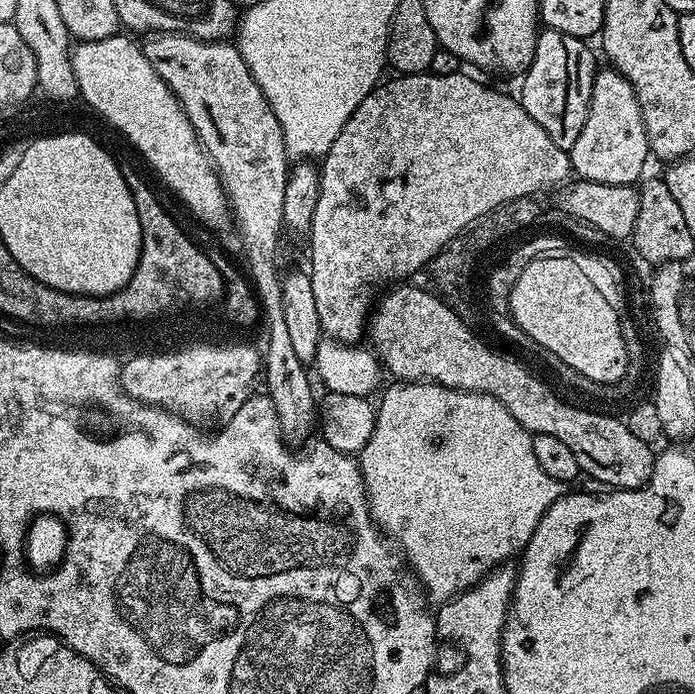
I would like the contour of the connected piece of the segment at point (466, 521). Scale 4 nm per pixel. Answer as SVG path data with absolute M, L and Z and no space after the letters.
M396 382L391 386L393 388L381 398L380 402L378 401L373 433L370 434L369 441L358 453L360 473L368 495L368 509L372 512L372 519L375 520L376 527L389 541L394 542L395 547L402 553L407 567L420 581L420 586L425 593L433 601L443 602L457 596L459 592L474 587L493 568L499 568L501 564L519 557L524 547L530 542L542 514L546 514L546 510L550 510L550 506L554 506L554 502L559 496L564 495L566 488L565 485L558 482L558 478L550 478L550 474L545 474L542 466L538 466L538 458L534 458L534 446L532 445L533 433L527 432L514 418L514 414L510 414L510 410L506 410L506 406L502 406L502 402L498 402L493 396L487 396L481 392L460 392L457 388L447 388L441 384L427 382L422 384Z

